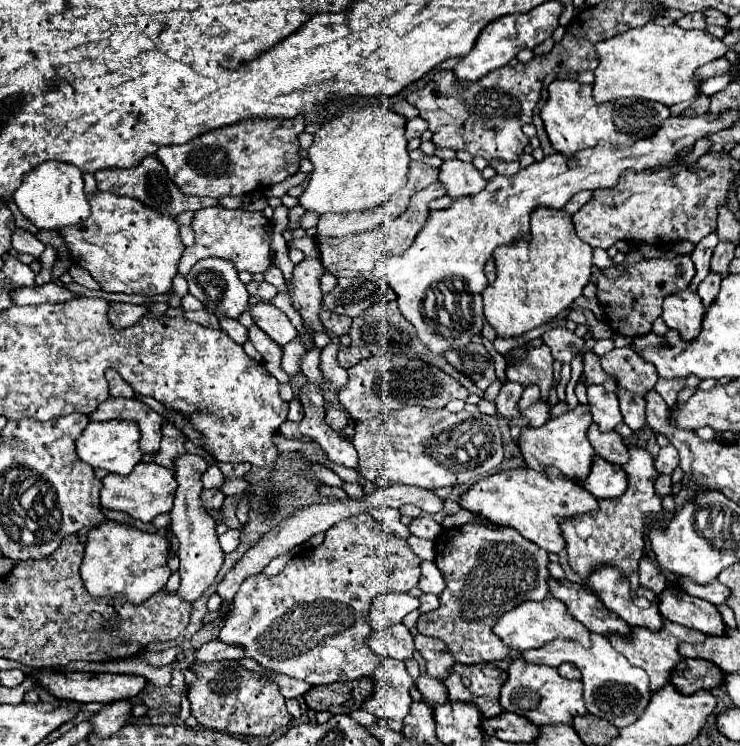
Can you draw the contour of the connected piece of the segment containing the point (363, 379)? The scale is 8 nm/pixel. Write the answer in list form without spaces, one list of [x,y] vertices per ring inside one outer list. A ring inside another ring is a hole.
[[[382,355],[360,361],[348,369],[350,381],[340,389],[338,397],[342,407],[350,413],[354,421],[364,421],[368,417],[402,409],[408,405],[424,405],[432,409],[446,407],[452,399],[466,399],[468,391],[450,375],[442,373],[436,367],[426,365],[420,359]]]

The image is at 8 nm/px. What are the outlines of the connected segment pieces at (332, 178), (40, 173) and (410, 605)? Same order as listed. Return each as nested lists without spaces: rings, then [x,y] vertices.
[[[382,105],[346,109],[340,117],[322,125],[308,149],[314,171],[306,191],[298,199],[300,205],[310,213],[324,215],[368,211],[388,201],[406,183],[410,157],[404,125],[404,117]]]
[[[48,161],[26,175],[20,189],[14,193],[14,203],[38,229],[60,231],[64,227],[80,225],[90,215],[90,203],[84,193],[82,171],[76,165]]]
[[[384,593],[374,597],[370,605],[370,627],[372,631],[382,631],[394,623],[400,623],[410,611],[418,609],[420,601],[408,593]]]

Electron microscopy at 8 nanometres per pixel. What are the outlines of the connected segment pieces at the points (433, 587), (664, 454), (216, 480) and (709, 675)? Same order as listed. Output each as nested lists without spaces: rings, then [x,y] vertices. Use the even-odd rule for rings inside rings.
[[[422,561],[420,567],[422,567],[422,577],[420,577],[418,587],[422,589],[422,593],[440,595],[442,589],[446,587],[444,577],[440,575],[440,569],[434,565],[434,561]]]
[[[668,445],[668,447],[662,447],[656,461],[654,461],[654,467],[658,469],[658,473],[672,473],[676,467],[678,467],[678,451],[674,449],[674,445]]]
[[[210,465],[210,467],[206,469],[206,473],[202,475],[202,483],[204,483],[206,489],[210,489],[210,487],[220,487],[222,481],[224,481],[224,475],[220,473],[220,469],[218,469],[216,465]]]
[[[682,659],[672,671],[672,685],[682,695],[692,695],[700,689],[716,689],[724,683],[724,671],[704,659]]]

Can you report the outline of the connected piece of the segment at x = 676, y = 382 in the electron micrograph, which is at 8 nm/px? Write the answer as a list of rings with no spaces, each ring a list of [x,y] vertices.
[[[658,379],[654,391],[662,395],[662,399],[668,403],[668,407],[672,407],[676,403],[676,395],[678,391],[684,389],[684,379]]]

